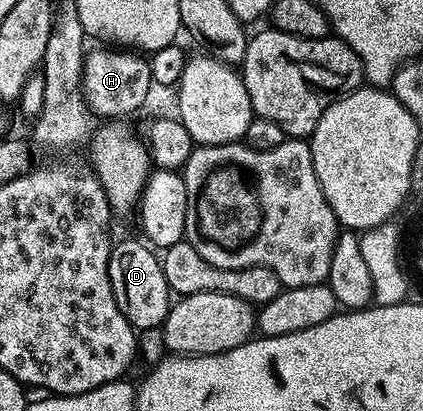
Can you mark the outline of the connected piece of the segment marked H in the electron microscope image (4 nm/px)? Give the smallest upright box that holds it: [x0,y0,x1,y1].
[81,48,154,120]

